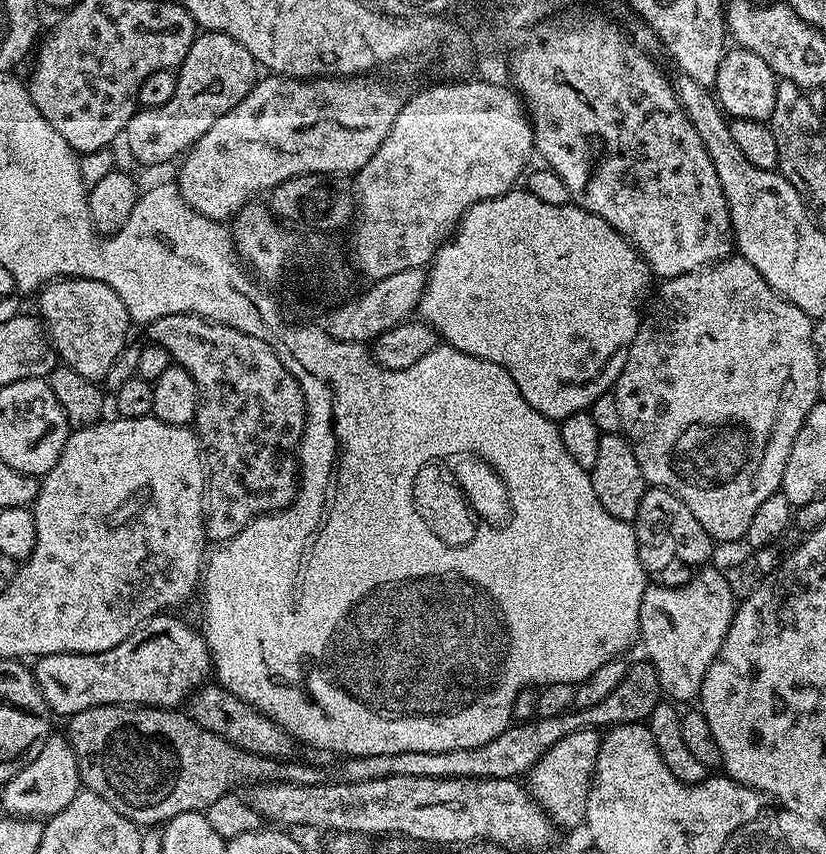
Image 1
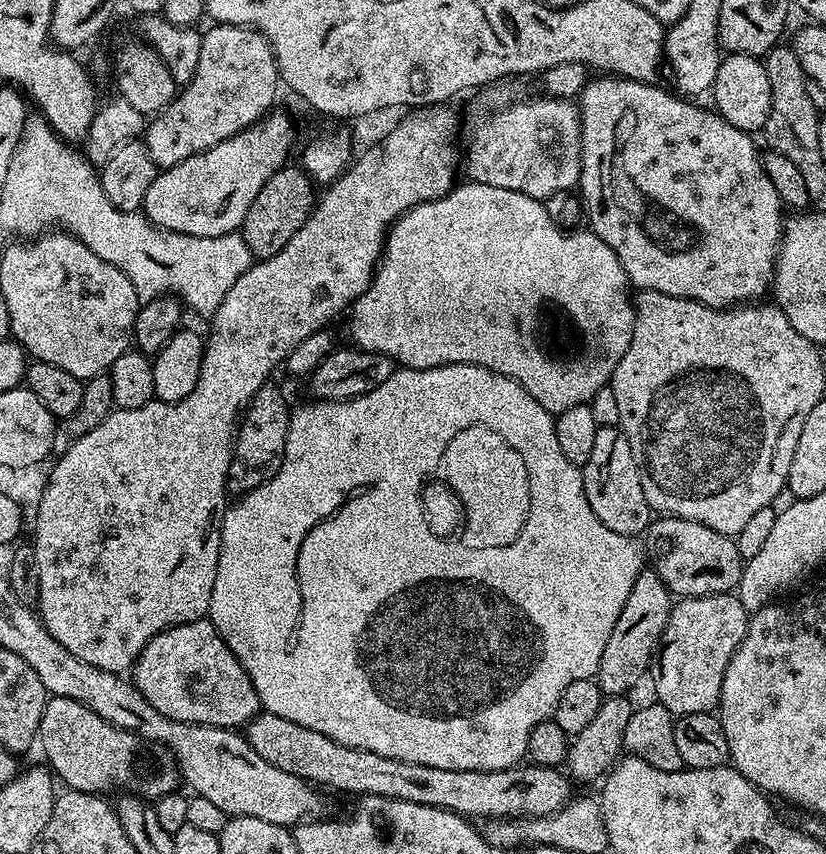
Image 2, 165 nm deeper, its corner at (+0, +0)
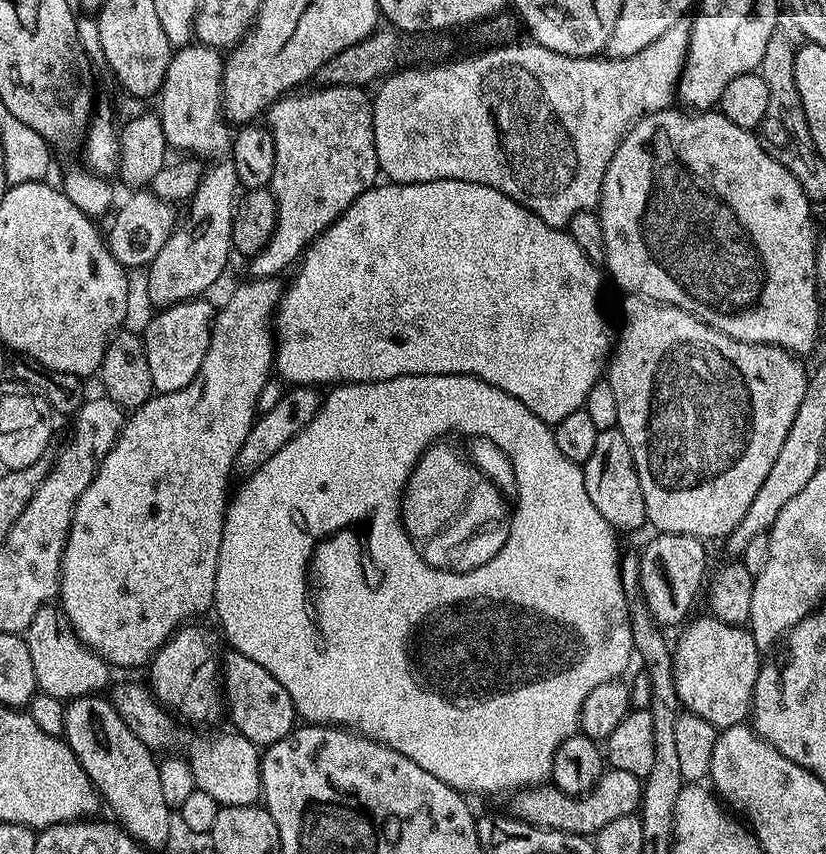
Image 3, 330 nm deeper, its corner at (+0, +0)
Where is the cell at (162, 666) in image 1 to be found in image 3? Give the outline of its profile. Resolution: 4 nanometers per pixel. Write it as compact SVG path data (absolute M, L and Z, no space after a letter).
M235 650L225 651L222 656L222 700L226 705L226 716L232 719L231 727L251 744L267 746L286 738L297 727L298 717L290 694L282 687L282 682L270 674L258 662L246 658Z

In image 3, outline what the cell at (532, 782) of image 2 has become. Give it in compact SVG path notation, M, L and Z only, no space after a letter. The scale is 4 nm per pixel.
M609 767L584 796L571 796L548 782L535 788L517 791L511 797L513 800L510 812L516 819L530 822L534 826L592 838L601 832L607 823L614 822L614 818L633 815L639 809L641 791L641 777L629 774L626 770Z

